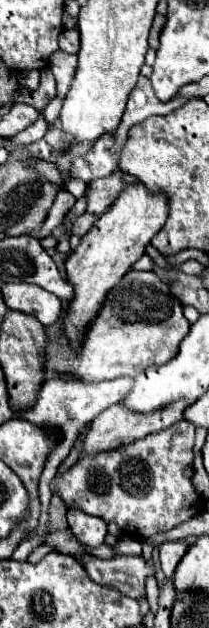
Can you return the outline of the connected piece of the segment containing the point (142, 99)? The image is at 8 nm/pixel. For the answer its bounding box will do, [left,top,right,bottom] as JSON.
[114,76,190,150]

